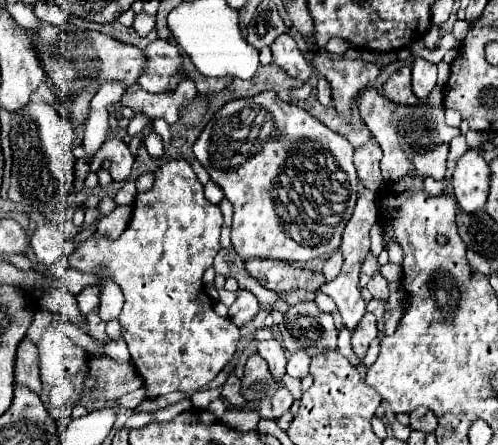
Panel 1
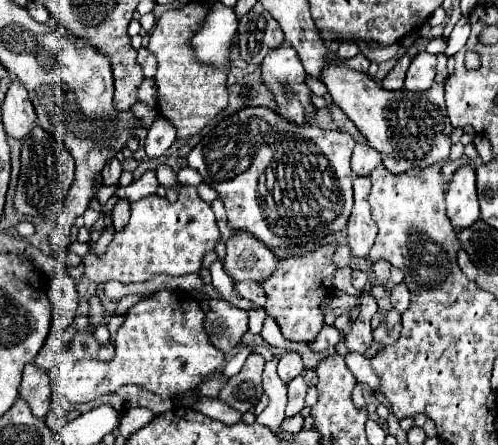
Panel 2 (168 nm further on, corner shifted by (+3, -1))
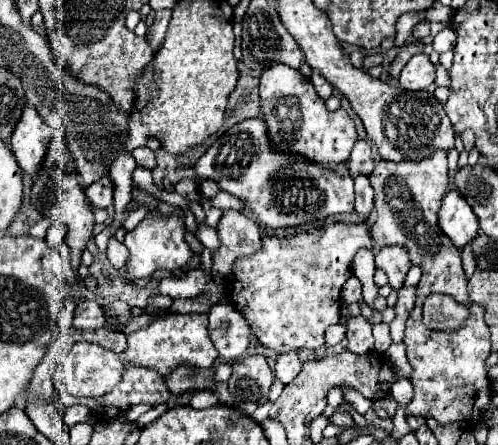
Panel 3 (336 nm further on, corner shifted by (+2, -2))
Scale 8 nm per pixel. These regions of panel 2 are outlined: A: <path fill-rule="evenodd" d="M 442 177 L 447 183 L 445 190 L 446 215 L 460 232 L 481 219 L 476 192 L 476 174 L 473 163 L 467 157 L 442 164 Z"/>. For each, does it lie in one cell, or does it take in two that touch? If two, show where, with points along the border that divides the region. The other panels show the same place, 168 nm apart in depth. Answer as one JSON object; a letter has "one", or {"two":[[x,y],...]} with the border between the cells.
{"A":{"two":[[471,163],[460,166],[452,174],[447,184]]}}

